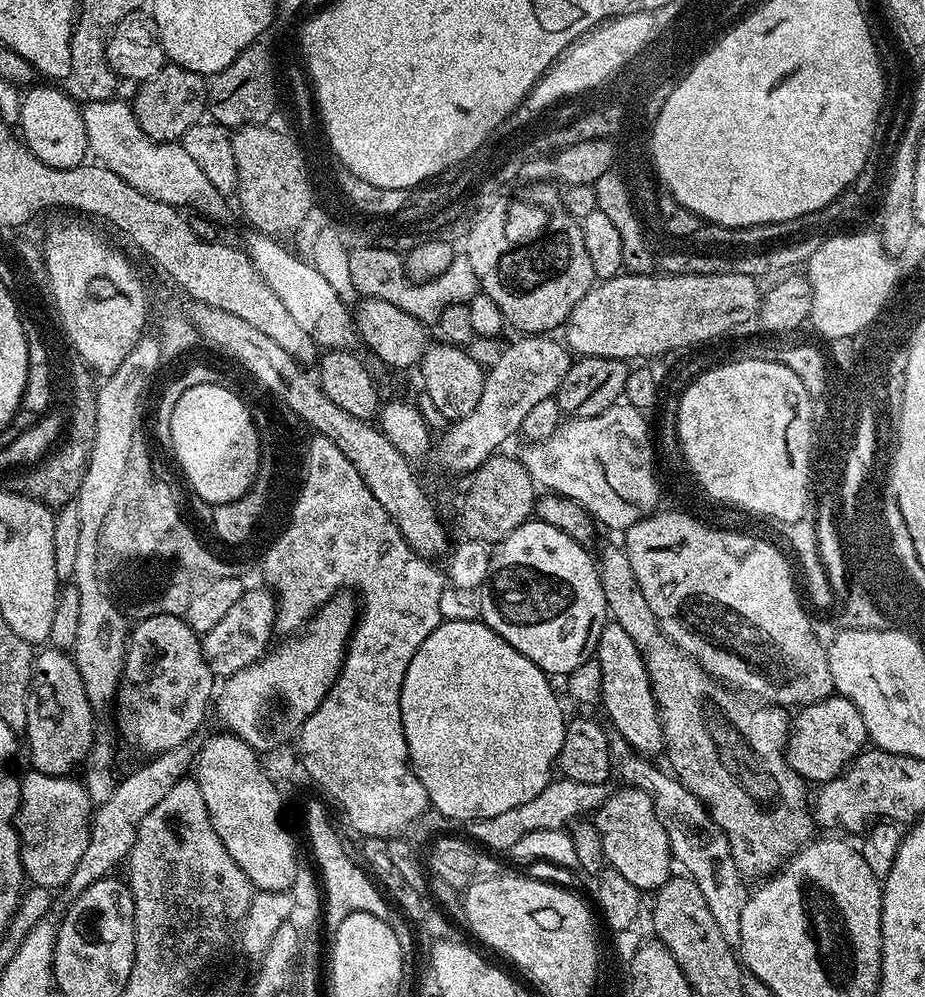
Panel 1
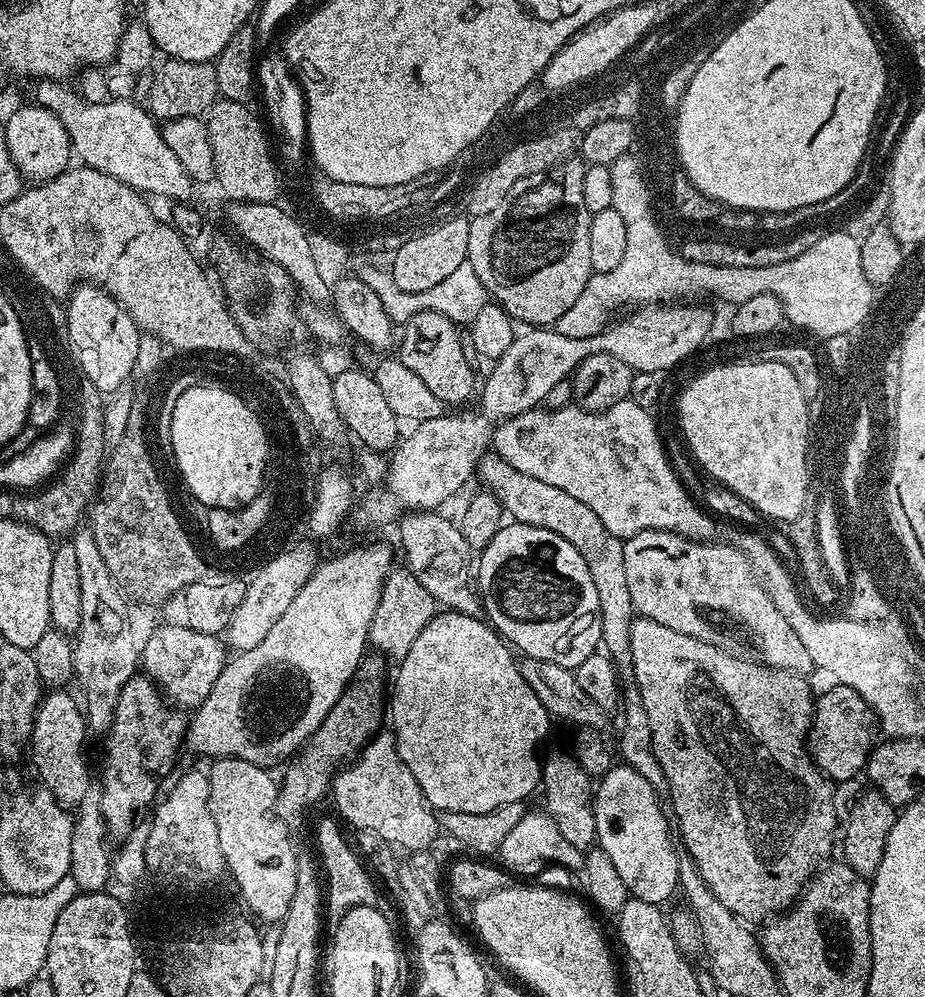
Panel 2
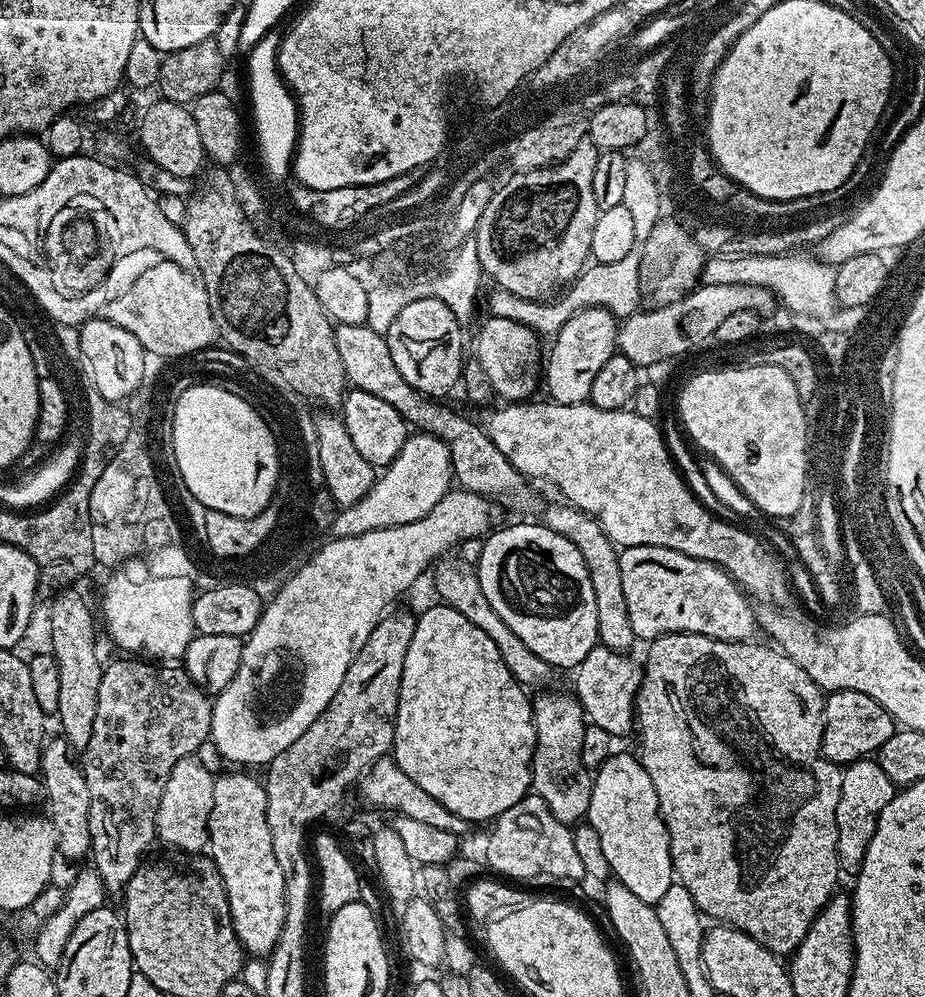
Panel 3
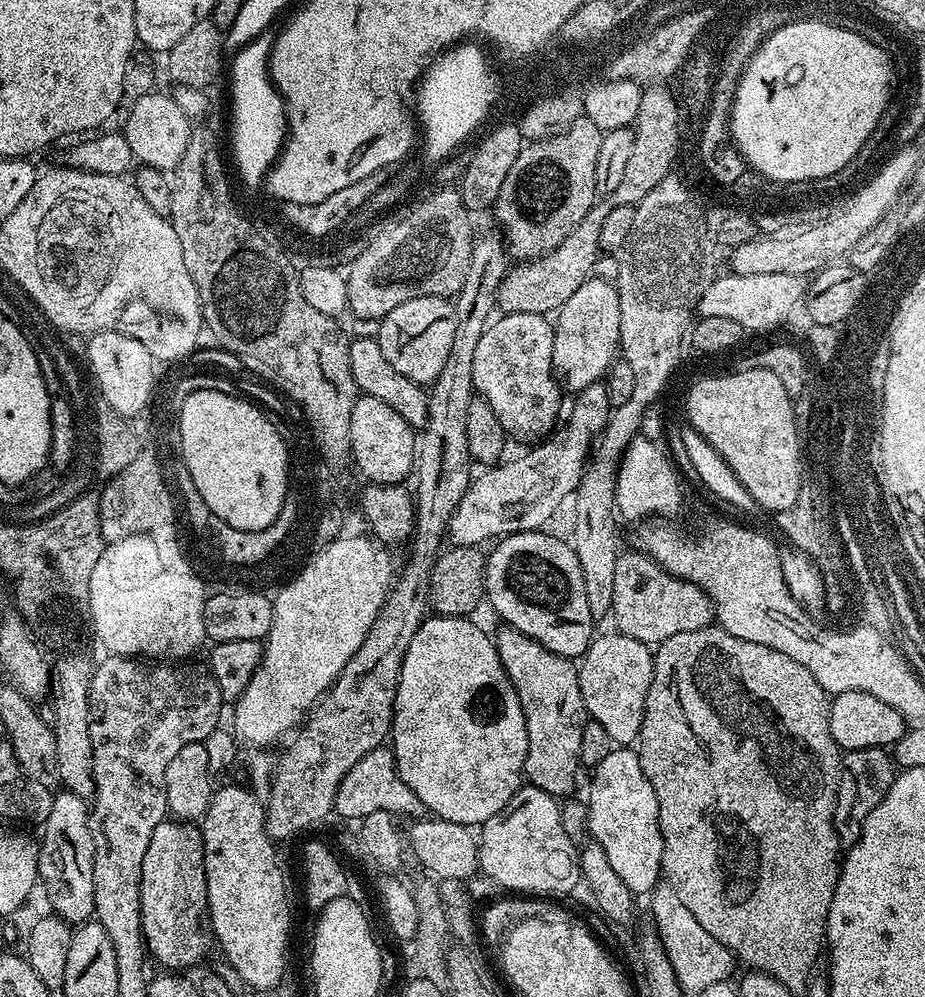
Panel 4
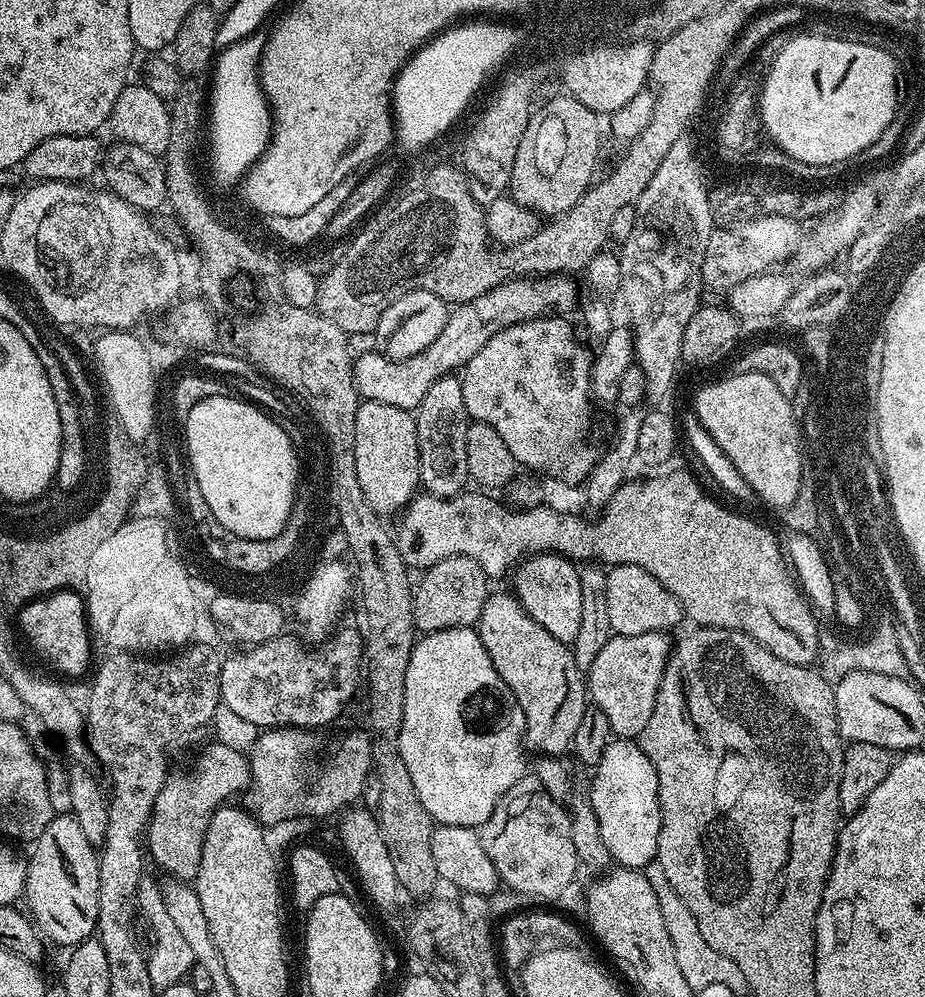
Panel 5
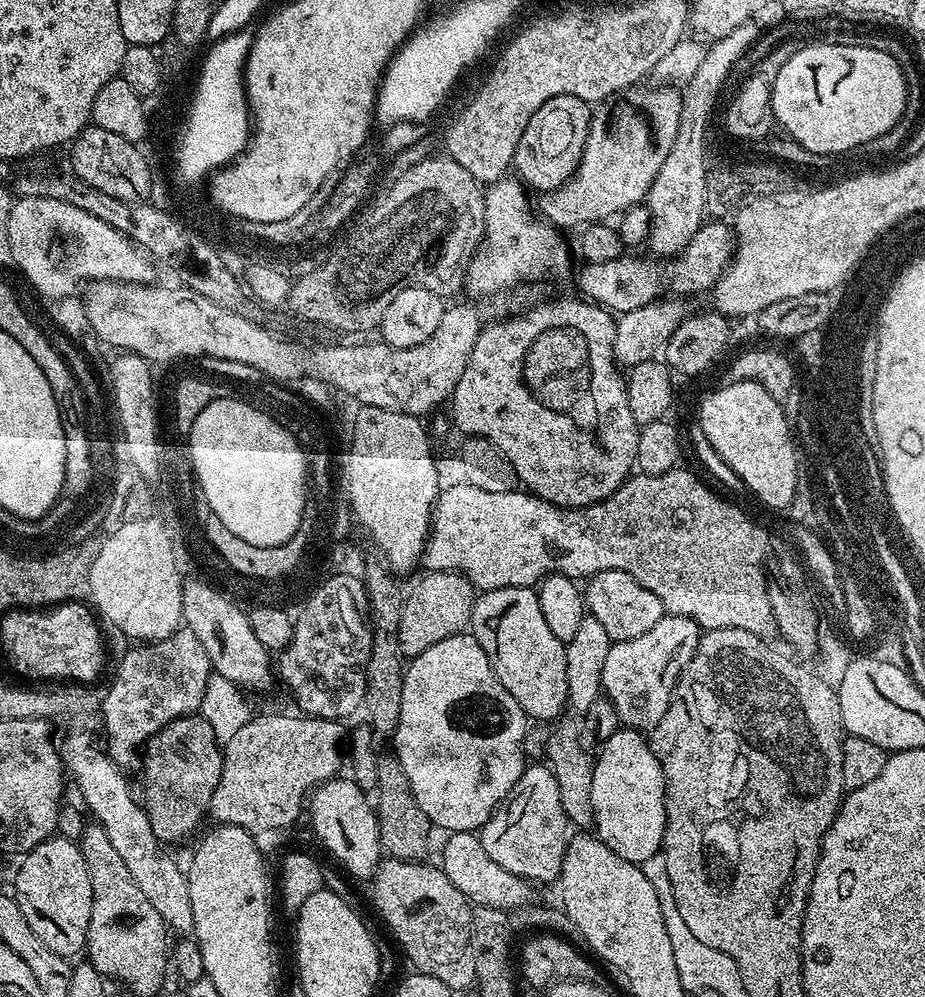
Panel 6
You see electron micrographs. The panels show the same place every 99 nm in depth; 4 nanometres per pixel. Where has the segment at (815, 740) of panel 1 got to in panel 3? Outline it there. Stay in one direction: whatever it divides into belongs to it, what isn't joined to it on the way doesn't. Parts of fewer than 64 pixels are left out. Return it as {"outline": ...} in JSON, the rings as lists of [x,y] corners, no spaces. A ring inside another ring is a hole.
{"outline":[[[854,690],[827,693],[824,702],[824,756],[835,764],[847,766],[861,758],[879,753],[894,731],[892,716],[874,698]]]}

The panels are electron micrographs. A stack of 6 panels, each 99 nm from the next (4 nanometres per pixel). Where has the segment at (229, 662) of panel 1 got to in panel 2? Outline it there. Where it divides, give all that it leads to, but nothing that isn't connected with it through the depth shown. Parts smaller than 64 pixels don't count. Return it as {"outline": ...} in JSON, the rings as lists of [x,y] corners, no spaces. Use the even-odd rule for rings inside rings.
{"outline":[[[295,544],[285,547],[273,564],[260,571],[260,575],[256,576],[257,584],[246,585],[246,598],[242,598],[238,610],[234,610],[234,618],[230,618],[226,633],[227,647],[233,653],[254,650],[254,646],[258,646],[258,642],[262,642],[262,638],[270,634],[274,622],[278,622],[278,618],[286,614],[286,609],[290,607],[290,602],[294,602],[298,590],[302,590],[302,586],[306,586],[308,579],[315,574],[318,567],[315,546]]]}

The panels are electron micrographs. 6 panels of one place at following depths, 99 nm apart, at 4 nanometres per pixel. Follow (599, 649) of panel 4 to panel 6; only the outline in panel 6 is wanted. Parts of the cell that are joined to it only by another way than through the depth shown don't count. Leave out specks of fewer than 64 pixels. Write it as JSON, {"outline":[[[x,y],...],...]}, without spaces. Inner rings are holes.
{"outline":[[[665,614],[646,630],[646,634],[613,643],[603,663],[602,692],[614,710],[618,710],[623,727],[648,734],[658,722],[662,722],[662,714],[666,714],[670,706],[676,683],[698,650],[701,635],[701,628],[689,616]]]}

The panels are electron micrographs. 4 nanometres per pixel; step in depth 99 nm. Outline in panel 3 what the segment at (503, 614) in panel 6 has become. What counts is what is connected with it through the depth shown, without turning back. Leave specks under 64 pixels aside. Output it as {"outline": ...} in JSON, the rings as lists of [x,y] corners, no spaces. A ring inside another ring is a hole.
{"outline":[[[544,690],[532,700],[532,717],[536,731],[536,749],[532,755],[531,791],[558,818],[558,822],[575,826],[585,819],[590,810],[592,781],[586,778],[582,762],[582,734],[586,727],[584,707],[571,691]]]}

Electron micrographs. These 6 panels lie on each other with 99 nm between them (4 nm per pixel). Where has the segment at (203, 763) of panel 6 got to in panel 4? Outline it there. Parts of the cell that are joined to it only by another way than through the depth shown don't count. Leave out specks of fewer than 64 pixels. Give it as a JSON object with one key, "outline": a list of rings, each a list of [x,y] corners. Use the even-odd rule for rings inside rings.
{"outline":[[[166,818],[156,827],[154,834],[150,834],[150,846],[146,846],[146,854],[142,858],[140,922],[147,955],[151,959],[153,956],[164,970],[188,970],[184,968],[194,967],[214,948],[213,937],[202,923],[207,910],[204,837],[201,829],[192,822]]]}

